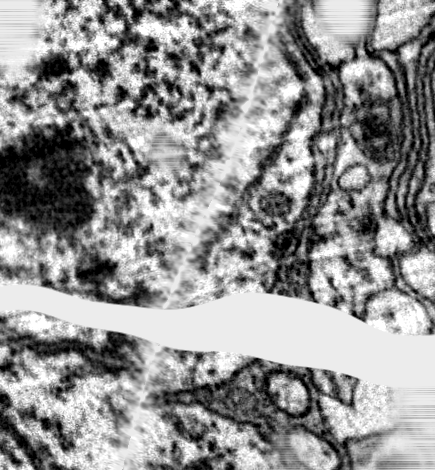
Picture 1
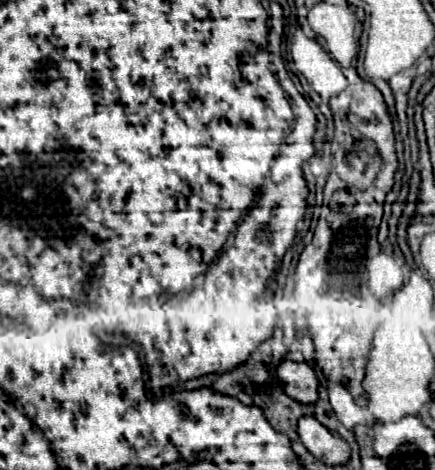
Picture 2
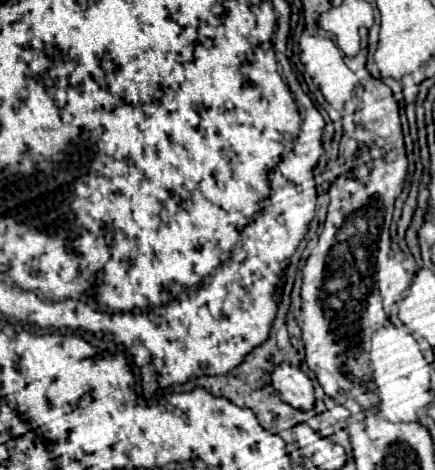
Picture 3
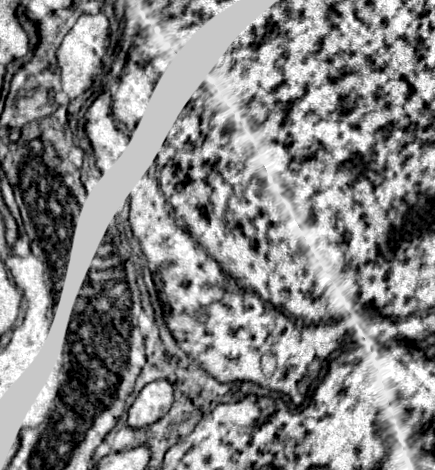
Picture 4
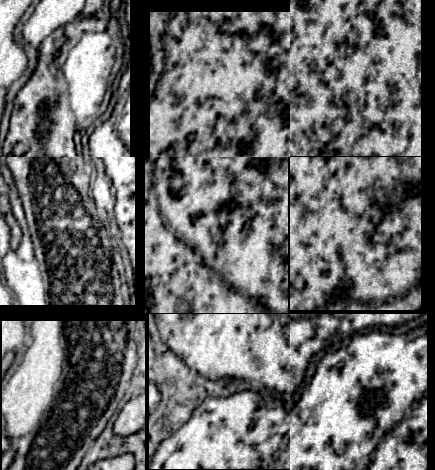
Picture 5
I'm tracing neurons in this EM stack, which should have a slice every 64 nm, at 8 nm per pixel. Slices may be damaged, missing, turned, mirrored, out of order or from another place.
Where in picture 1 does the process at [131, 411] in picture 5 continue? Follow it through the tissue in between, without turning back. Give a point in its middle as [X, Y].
[287, 393]

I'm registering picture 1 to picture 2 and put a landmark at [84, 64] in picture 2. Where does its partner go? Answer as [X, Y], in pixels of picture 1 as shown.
[91, 58]

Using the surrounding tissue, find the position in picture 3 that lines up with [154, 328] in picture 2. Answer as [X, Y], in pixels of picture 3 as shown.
[148, 331]

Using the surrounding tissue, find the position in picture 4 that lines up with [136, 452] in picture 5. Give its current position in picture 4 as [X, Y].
[150, 450]

